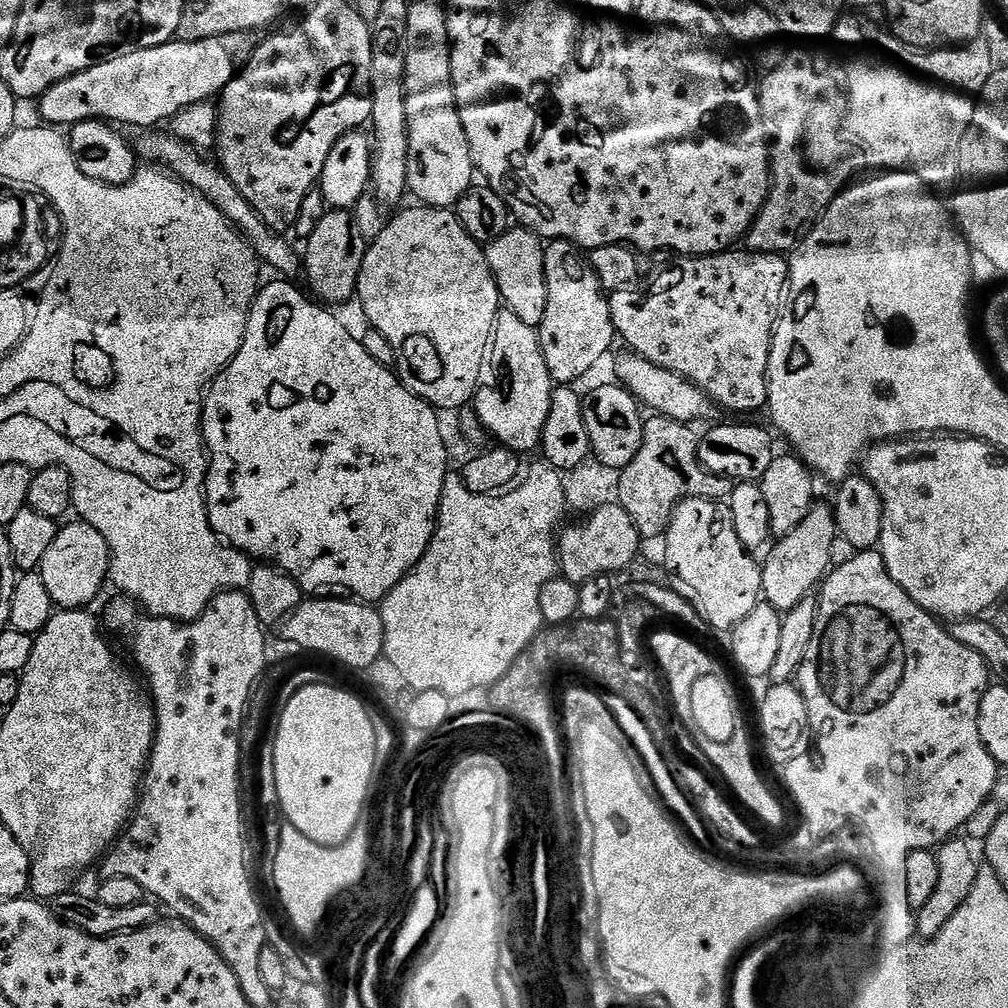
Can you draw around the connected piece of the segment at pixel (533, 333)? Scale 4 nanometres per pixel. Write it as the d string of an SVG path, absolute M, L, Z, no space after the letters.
M508 309L496 315L495 330L488 355L492 384L481 385L476 391L472 408L482 427L503 447L517 454L525 454L541 445L546 418L550 412L550 398L554 381L541 352L537 329L519 321Z

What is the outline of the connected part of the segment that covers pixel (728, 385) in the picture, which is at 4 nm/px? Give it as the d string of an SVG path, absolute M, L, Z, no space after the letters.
M740 250L719 252L716 256L680 256L673 259L676 261L661 276L653 278L649 288L641 287L639 290L611 293L608 305L612 315L612 325L616 327L617 337L621 341L624 339L632 347L629 349L635 355L686 378L691 384L698 386L698 390L702 390L717 409L725 408L728 412L756 412L759 408L761 411L768 402L768 363L772 349L772 333L776 331L776 322L780 319L782 305L786 300L789 261L783 255L774 252L736 251Z

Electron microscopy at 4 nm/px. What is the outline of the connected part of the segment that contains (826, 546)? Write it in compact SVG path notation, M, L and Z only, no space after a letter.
M813 503L806 518L802 518L802 522L798 522L798 526L790 530L790 534L779 537L775 541L776 545L773 543L767 549L768 557L762 560L760 590L763 599L781 614L789 612L802 597L813 595L814 589L833 567L831 547L838 536L836 516L827 503L820 503Z

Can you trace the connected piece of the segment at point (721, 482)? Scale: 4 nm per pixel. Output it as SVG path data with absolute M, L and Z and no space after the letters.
M652 414L644 421L642 446L638 454L620 473L620 497L618 503L630 514L630 522L642 538L663 537L674 510L684 500L702 498L724 502L731 497L733 481L708 472L698 458L698 436L687 423L672 420L669 416Z

